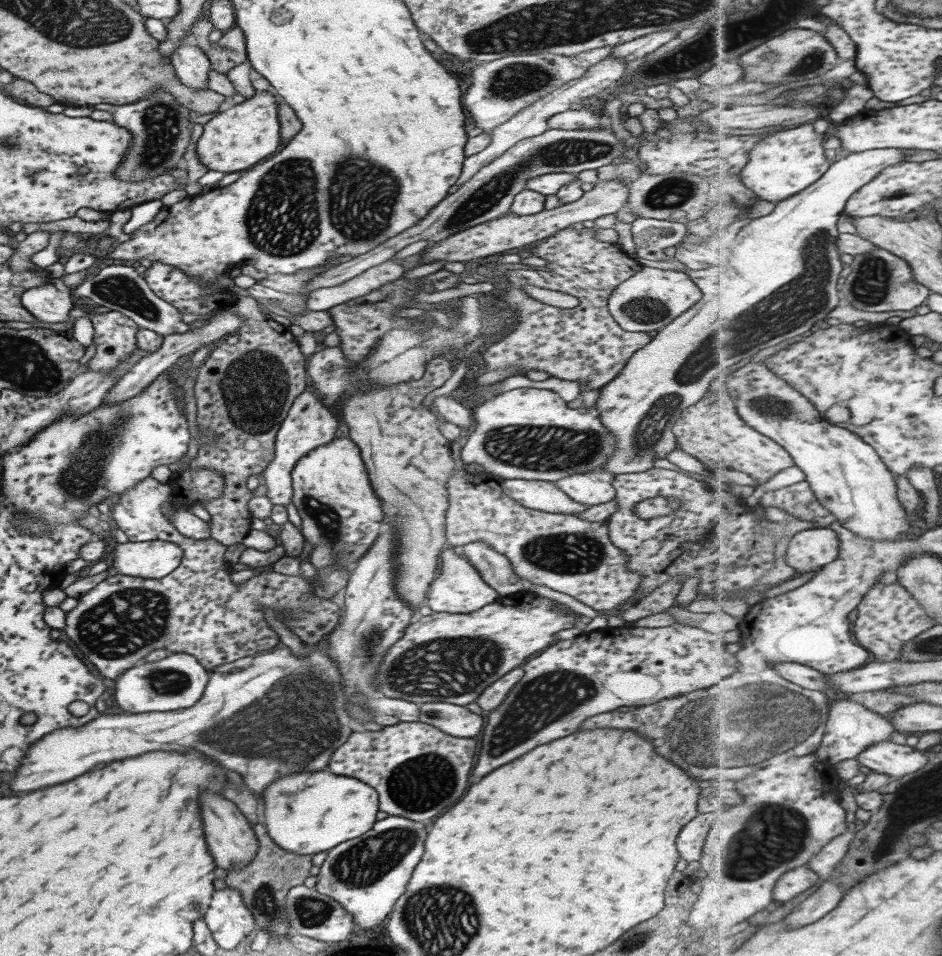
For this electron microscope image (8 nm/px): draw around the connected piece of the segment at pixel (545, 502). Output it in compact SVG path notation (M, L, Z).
M504 479L502 492L521 506L538 511L579 514L587 506L573 502L552 482L541 480Z

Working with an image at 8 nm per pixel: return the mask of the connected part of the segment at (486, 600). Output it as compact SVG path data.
M444 546L440 551L441 572L433 579L428 586L427 606L436 613L463 613L467 614L491 604L498 595L490 586L479 576L479 573L457 553L456 548Z

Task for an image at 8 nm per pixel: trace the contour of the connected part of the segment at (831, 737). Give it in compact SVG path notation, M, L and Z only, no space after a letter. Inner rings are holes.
M849 698L835 701L829 707L826 733L817 754L822 761L827 761L832 765L843 760L855 759L867 747L889 740L895 731L896 727L888 718L878 712L870 711L860 702Z

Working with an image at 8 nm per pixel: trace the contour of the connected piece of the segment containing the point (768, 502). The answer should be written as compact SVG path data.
M807 480L771 492L756 490L761 506L774 506L789 514L789 518L808 520L815 523L817 528L827 528L838 518L818 499L815 491Z

